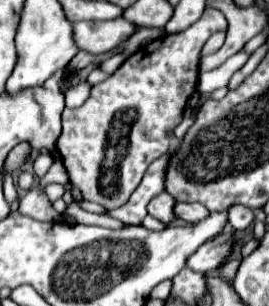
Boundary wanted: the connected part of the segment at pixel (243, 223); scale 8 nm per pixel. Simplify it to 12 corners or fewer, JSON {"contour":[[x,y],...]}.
{"contour":[[245,205],[229,209],[229,225],[241,231],[253,223],[253,211]]}

